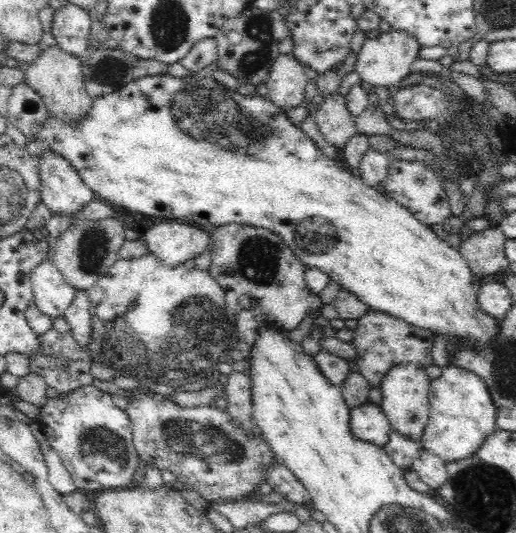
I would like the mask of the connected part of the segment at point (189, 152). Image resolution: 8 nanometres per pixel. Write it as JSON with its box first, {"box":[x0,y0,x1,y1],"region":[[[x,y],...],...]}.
{"box":[35,73,499,346],"region":[[[168,73],[144,76],[129,82],[117,92],[94,98],[88,115],[74,127],[57,121],[53,115],[53,118],[44,122],[35,141],[46,148],[59,152],[59,155],[65,157],[73,165],[73,168],[99,200],[121,211],[133,210],[133,212],[147,214],[147,216],[181,221],[197,227],[207,226],[207,224],[220,227],[237,223],[250,227],[266,228],[279,235],[305,266],[321,269],[321,272],[329,275],[330,280],[335,280],[341,289],[352,292],[370,310],[402,318],[417,328],[424,328],[432,332],[435,337],[447,334],[448,340],[457,338],[456,344],[465,344],[465,340],[468,340],[468,344],[472,344],[472,346],[481,346],[481,344],[485,344],[485,340],[491,340],[497,334],[496,327],[499,321],[495,321],[491,315],[485,315],[477,303],[477,290],[481,288],[480,277],[473,275],[471,268],[458,249],[454,249],[445,241],[440,240],[431,227],[417,220],[412,212],[409,212],[396,200],[381,194],[375,187],[365,184],[361,177],[355,177],[344,170],[341,165],[337,165],[333,160],[325,157],[321,149],[317,147],[317,143],[307,133],[297,128],[297,125],[293,124],[286,113],[275,105],[268,96],[261,96],[256,92],[251,96],[241,95],[239,91],[223,86],[212,76],[177,78]]]}

